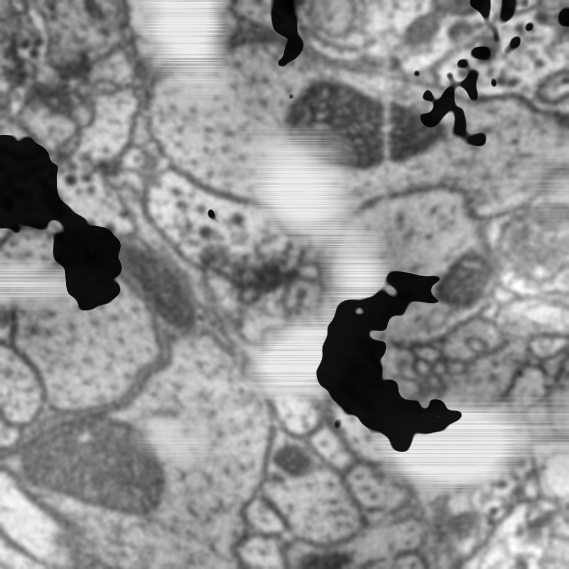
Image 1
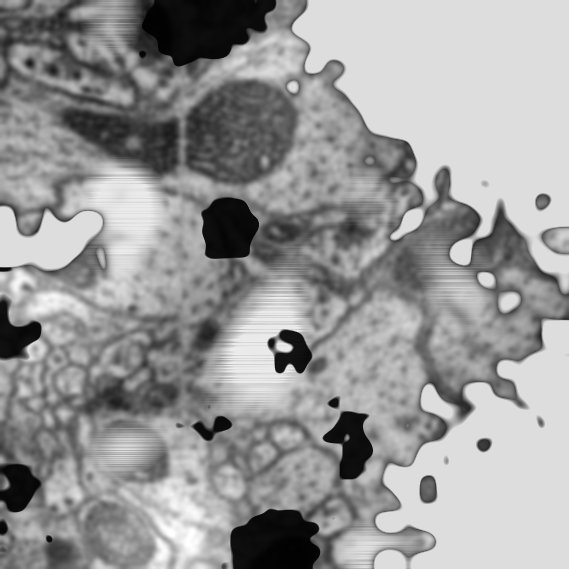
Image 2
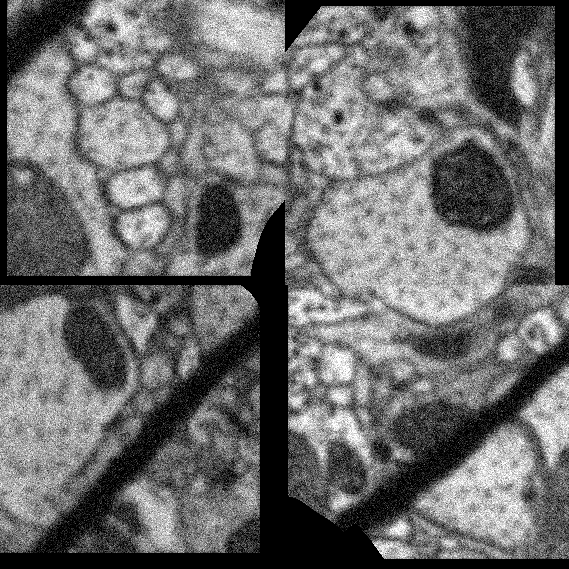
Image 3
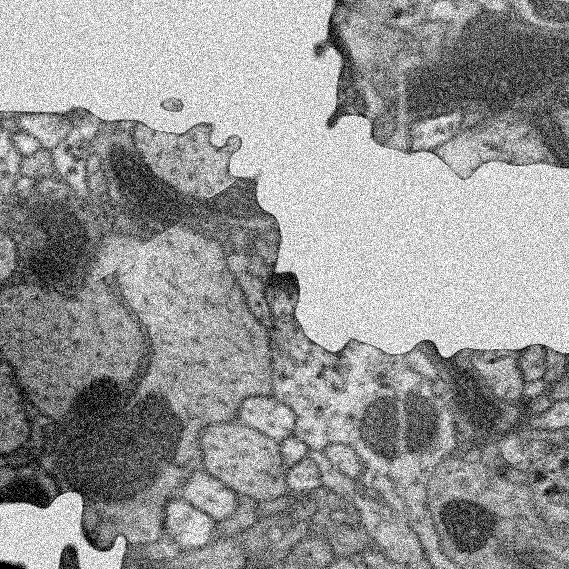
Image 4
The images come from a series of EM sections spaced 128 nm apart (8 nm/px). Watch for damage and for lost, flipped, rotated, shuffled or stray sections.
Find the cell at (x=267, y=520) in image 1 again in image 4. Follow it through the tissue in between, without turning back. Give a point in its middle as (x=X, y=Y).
(x=212, y=498)

